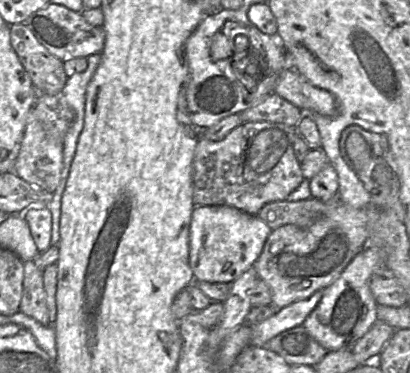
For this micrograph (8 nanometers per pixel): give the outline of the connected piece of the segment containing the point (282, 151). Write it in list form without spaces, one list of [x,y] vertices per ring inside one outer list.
[[[266,121],[244,122],[217,141],[200,135],[192,163],[195,206],[228,205],[247,214],[257,215],[265,204],[285,200],[304,180],[300,162],[293,150],[296,135],[296,127]]]

